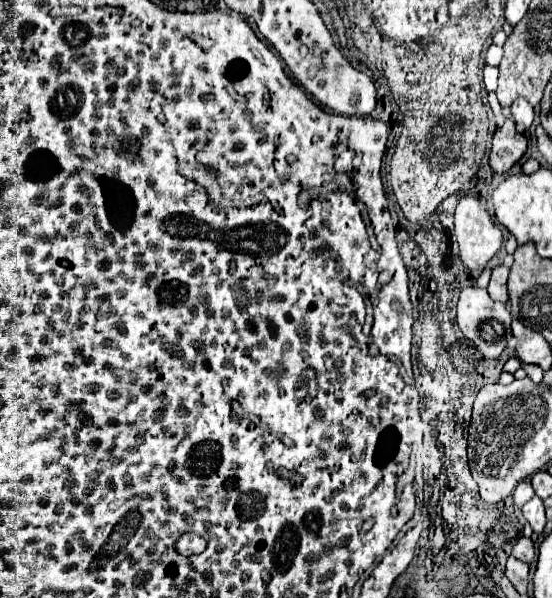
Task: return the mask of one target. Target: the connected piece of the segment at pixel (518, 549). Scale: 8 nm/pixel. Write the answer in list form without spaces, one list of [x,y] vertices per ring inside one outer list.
[[[521,537],[517,541],[517,545],[513,547],[513,557],[521,559],[521,561],[527,561],[531,563],[533,557],[535,557],[535,547],[533,547],[533,541],[529,537]]]

